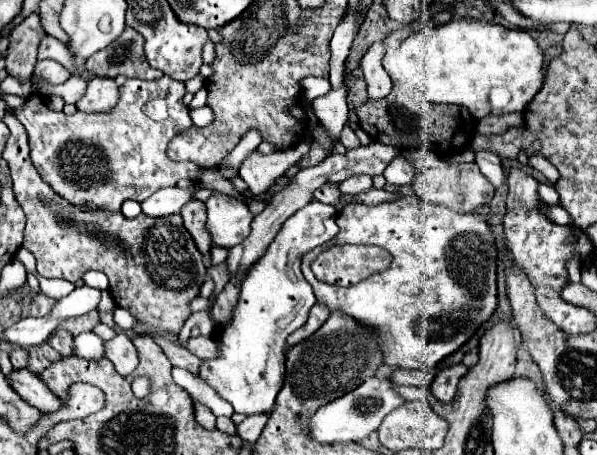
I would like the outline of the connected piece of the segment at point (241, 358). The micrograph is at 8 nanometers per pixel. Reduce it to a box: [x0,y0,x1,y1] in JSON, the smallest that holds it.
[201,202,339,414]

